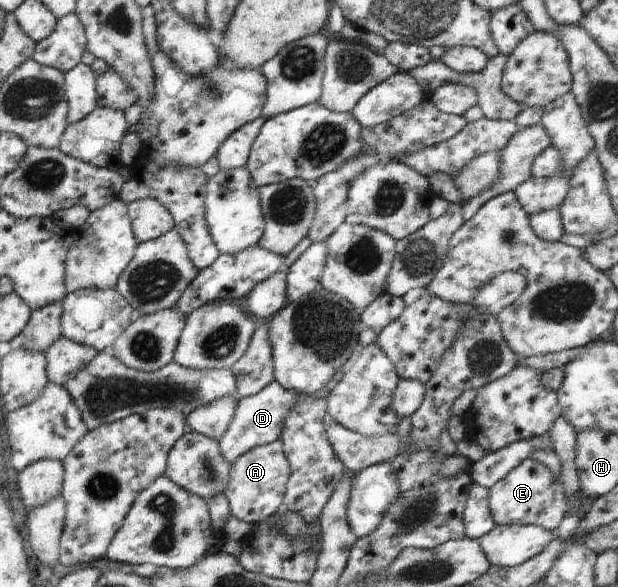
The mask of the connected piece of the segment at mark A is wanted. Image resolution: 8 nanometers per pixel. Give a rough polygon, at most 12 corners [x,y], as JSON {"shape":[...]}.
{"shape":[[279,440],[231,464],[222,492],[253,525],[283,509],[289,462]]}

